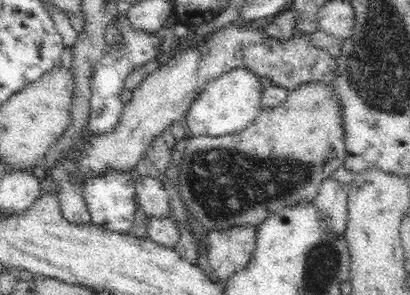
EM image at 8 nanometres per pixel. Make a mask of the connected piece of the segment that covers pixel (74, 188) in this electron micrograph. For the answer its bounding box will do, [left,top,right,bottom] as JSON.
[49,165,91,224]

